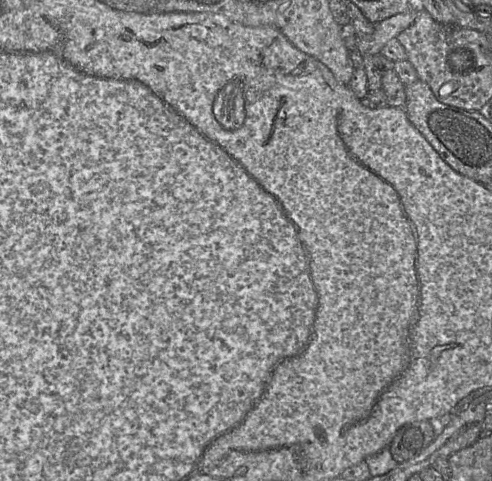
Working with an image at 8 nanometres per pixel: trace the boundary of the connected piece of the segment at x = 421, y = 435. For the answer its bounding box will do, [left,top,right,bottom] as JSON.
[389,420,439,464]

